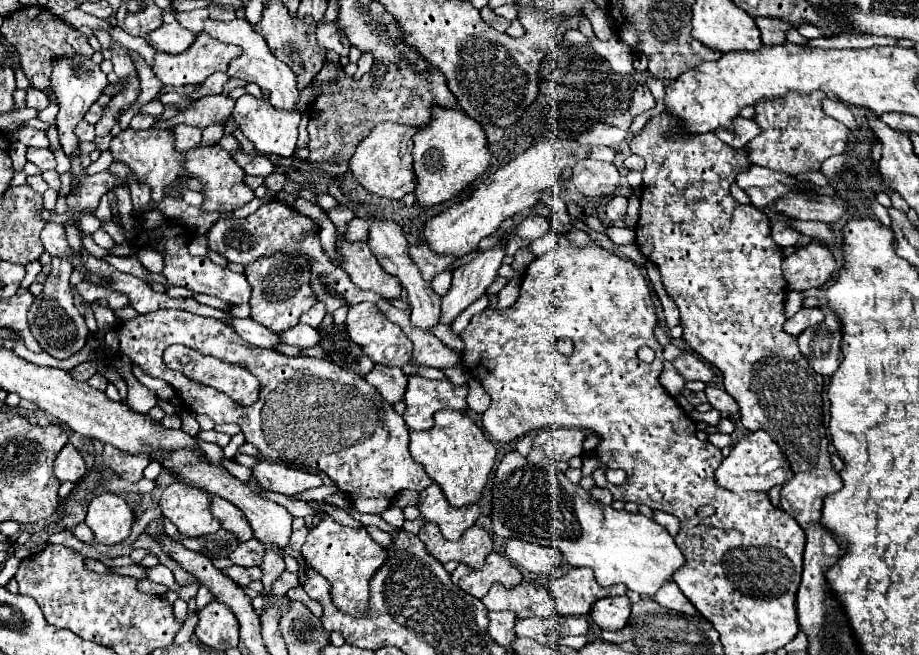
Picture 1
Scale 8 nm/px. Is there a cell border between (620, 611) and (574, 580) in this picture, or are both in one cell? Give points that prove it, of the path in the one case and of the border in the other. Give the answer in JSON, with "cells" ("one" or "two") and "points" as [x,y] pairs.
{"cells":"two","points":[[588,617],[589,613],[591,612],[591,609],[593,608],[593,605],[598,600],[601,600],[602,598],[609,598],[612,596],[626,595]]}

